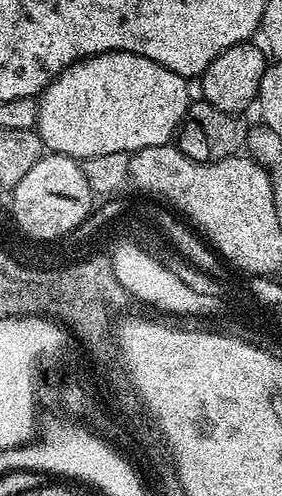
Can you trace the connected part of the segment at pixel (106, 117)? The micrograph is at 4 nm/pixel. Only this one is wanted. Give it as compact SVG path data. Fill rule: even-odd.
M106 51L81 59L71 67L66 67L54 79L39 100L39 135L44 148L57 155L68 155L80 161L89 157L101 157L101 153L134 153L146 147L165 147L176 138L183 118L187 116L188 80L177 73L165 69L159 63L149 61L149 57L134 55L128 51Z

